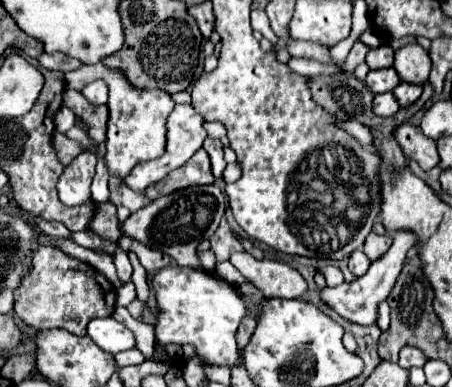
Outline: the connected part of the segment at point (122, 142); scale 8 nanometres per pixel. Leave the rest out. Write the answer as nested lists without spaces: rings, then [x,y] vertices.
[[[100,62],[96,66],[80,66],[78,70],[66,72],[66,88],[82,90],[88,82],[104,78],[110,88],[108,108],[108,132],[106,132],[106,170],[112,176],[126,178],[130,170],[144,160],[154,160],[164,154],[166,148],[166,118],[170,116],[174,102],[164,90],[136,90],[128,86],[128,80],[118,70],[108,70]]]

